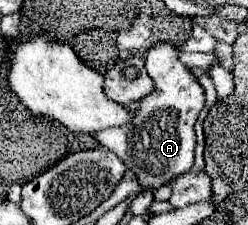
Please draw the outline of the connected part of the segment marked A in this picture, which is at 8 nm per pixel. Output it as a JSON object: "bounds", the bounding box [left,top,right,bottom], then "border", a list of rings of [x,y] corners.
{"bounds":[94,44,204,190],"border":[[[158,44],[148,50],[146,72],[154,80],[154,90],[148,98],[138,102],[134,118],[126,122],[126,126],[100,130],[94,138],[136,174],[142,190],[156,190],[188,172],[194,164],[194,122],[204,106],[204,90],[192,72],[178,60],[178,52],[172,44]]]}

